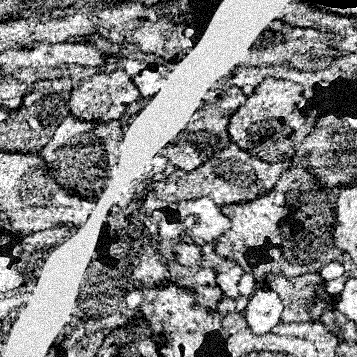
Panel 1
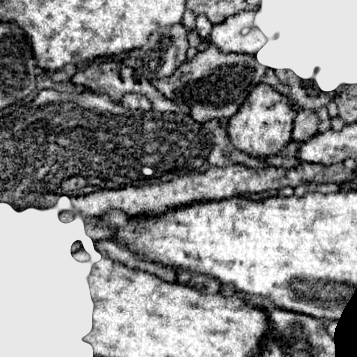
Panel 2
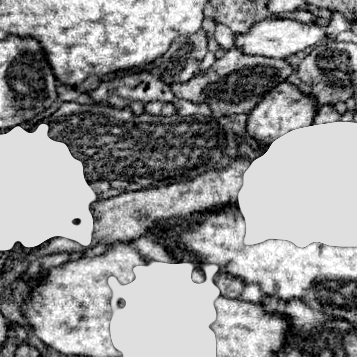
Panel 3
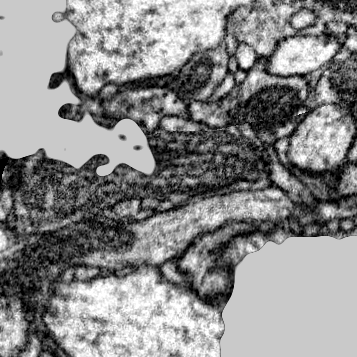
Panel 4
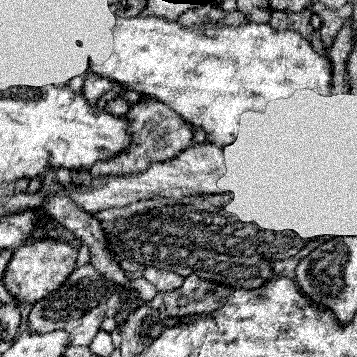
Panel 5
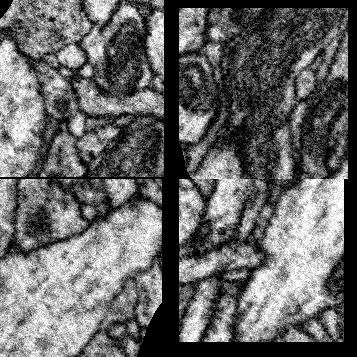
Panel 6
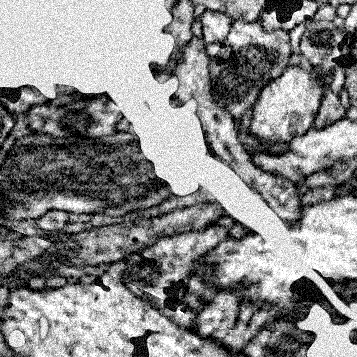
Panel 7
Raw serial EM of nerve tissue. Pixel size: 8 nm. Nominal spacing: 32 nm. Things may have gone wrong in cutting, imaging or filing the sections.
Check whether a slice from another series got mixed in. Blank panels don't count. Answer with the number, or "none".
1

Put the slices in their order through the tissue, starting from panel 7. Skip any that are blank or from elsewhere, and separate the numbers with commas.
7, 6, 5, 4, 3, 2

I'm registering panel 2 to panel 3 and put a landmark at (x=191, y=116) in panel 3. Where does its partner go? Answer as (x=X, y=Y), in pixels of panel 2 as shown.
(x=172, y=115)

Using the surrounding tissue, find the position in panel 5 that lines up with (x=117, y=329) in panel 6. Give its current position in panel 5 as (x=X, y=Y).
(x=228, y=9)

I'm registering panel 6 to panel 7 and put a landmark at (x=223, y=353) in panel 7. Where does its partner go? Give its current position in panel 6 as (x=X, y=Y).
(x=133, y=215)

